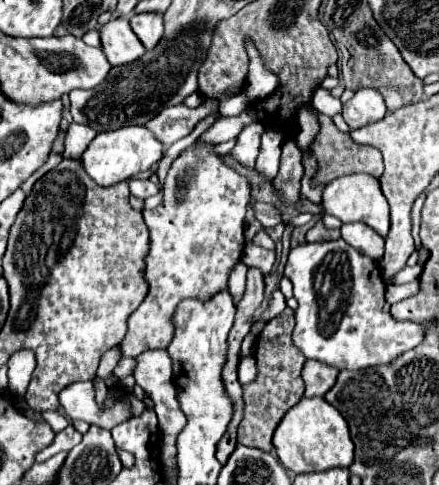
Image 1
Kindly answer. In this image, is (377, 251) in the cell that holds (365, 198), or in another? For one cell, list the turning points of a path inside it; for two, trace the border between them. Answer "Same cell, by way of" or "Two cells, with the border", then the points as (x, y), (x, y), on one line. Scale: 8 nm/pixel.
Two cells, with the border (343, 223), (363, 222), (364, 224), (370, 226), (370, 228), (377, 230), (378, 234), (381, 234), (383, 237), (385, 237)

